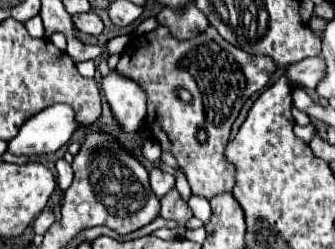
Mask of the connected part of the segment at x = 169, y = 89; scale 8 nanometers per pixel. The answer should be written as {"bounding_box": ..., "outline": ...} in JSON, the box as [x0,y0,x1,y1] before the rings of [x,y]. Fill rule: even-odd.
{"bounding_box":[116,27,276,199],"outline":[[[164,27],[130,39],[116,73],[138,83],[148,95],[148,115],[144,129],[156,139],[162,151],[170,151],[184,169],[194,195],[212,199],[220,193],[232,193],[236,169],[224,155],[230,127],[246,99],[264,89],[276,71],[266,57],[252,57],[234,45],[228,45],[216,29],[208,27],[194,39],[176,41]],[[166,137],[170,149],[166,149]]]}

